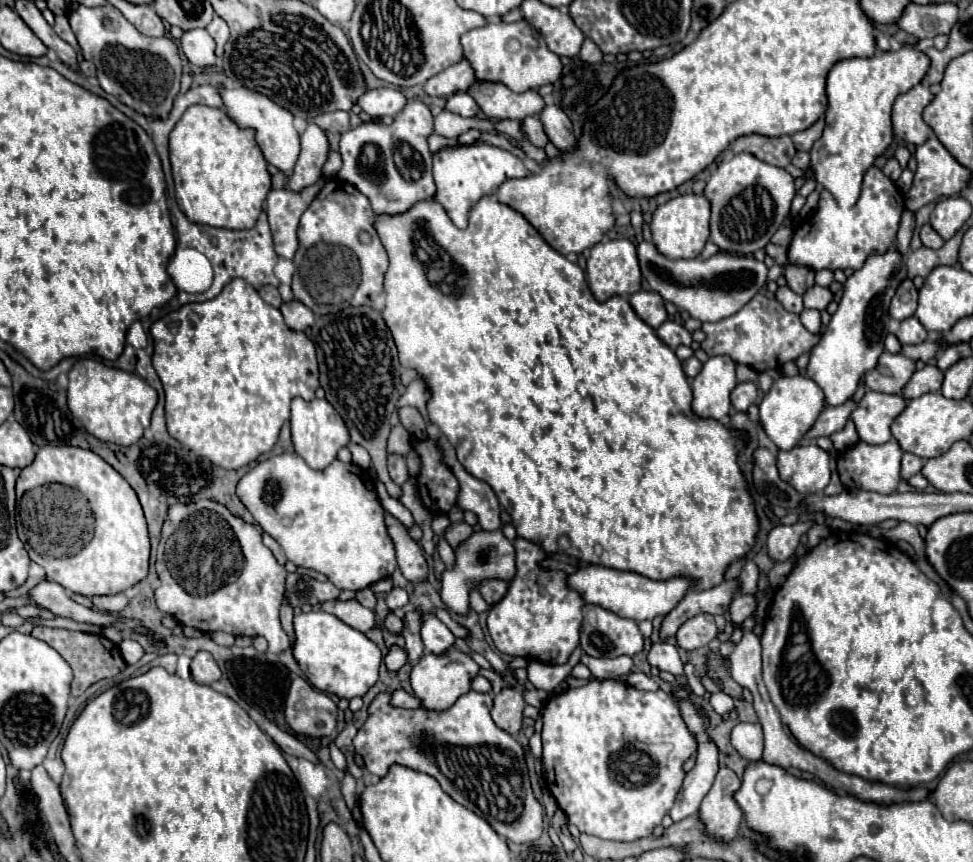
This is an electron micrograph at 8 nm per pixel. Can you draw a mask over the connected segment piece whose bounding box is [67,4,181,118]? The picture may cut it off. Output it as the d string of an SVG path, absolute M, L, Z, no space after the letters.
M111 4L93 8L79 6L77 10L67 12L67 20L79 42L83 58L97 66L97 80L107 94L133 106L141 114L157 114L157 118L165 118L169 114L173 98L179 94L181 80L179 48L171 38L143 36Z

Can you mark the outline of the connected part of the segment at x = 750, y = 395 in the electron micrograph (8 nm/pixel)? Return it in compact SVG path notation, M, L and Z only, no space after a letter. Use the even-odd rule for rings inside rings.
M753 382L737 384L731 392L731 404L739 412L747 412L747 408L751 404L755 404L755 400L757 400L757 384L753 384Z

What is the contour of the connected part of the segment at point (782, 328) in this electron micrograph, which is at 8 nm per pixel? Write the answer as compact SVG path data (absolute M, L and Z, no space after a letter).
M755 294L739 312L719 322L705 322L703 332L707 340L701 348L709 356L729 354L735 362L745 364L757 372L763 370L777 370L789 360L797 360L801 354L809 352L817 342L819 336L811 334L799 320L797 314L787 312L775 298L767 298L763 294Z

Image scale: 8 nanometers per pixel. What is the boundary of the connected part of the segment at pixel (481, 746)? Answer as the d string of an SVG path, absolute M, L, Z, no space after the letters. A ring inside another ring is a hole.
M471 690L471 692L463 694L451 708L441 710L441 712L422 707L417 709L395 708L395 706L391 706L391 694L381 692L369 704L367 720L363 722L357 736L353 738L353 746L355 746L357 754L363 756L365 768L371 774L383 778L391 764L401 764L411 770L425 772L425 774L433 776L439 782L439 786L443 788L443 792L447 792L455 802L469 808L483 820L487 820L499 836L503 836L515 844L527 844L527 842L537 840L543 832L543 808L537 802L537 798L533 796L521 744L511 734L507 734L495 726L495 722L491 720L491 714L489 714L491 706L493 706L491 694L481 694L481 692Z

